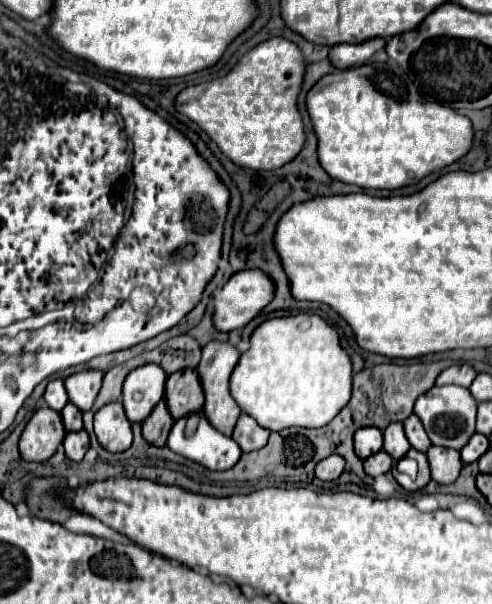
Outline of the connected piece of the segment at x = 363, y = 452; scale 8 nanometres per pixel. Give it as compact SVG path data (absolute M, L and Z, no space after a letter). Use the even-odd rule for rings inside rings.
M376 427L358 429L354 435L354 447L360 459L368 459L372 453L378 453L382 449L382 431Z

